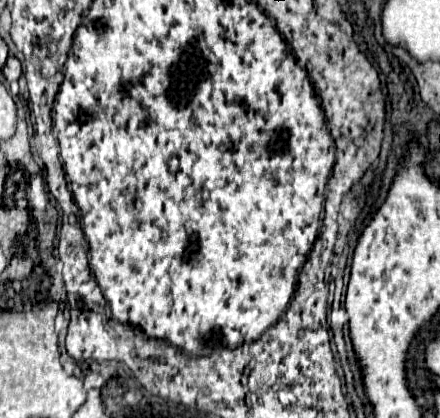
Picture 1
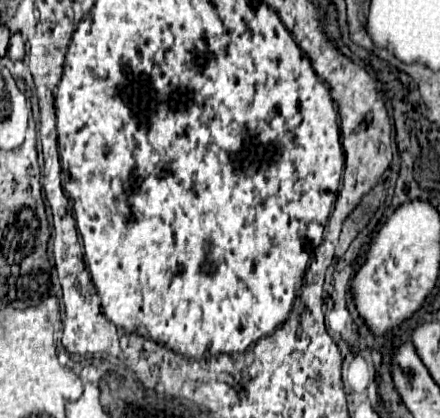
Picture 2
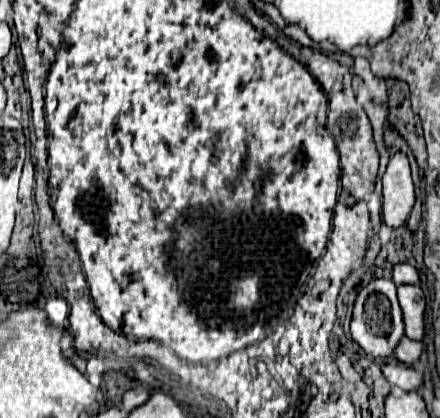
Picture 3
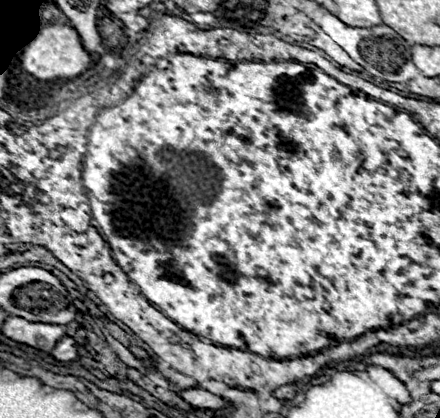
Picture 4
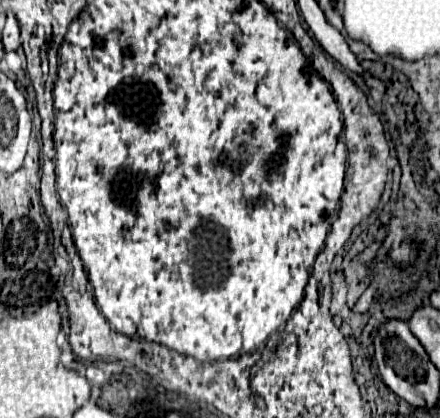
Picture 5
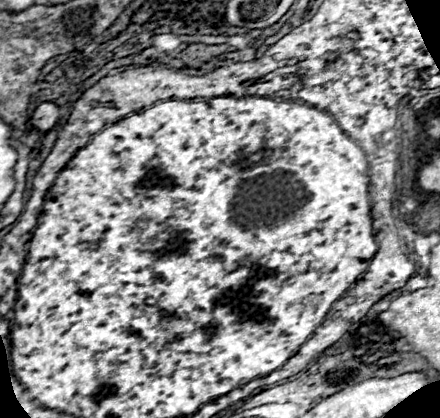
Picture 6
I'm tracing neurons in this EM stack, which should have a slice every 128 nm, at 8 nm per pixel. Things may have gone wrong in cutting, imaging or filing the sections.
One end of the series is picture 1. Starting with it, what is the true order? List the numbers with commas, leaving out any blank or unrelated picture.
1, 2, 5, 6, 4, 3

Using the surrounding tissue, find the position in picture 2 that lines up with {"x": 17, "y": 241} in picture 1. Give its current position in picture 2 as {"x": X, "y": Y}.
{"x": 16, "y": 235}

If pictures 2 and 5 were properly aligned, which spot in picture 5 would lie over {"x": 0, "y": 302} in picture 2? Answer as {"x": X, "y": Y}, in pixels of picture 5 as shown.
{"x": 2, "y": 308}

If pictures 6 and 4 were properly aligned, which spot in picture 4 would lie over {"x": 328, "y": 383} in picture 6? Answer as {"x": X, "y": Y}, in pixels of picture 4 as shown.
{"x": 299, "y": 20}

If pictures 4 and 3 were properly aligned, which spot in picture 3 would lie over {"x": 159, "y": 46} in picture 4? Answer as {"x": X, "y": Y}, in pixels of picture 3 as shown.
{"x": 104, "y": 339}

